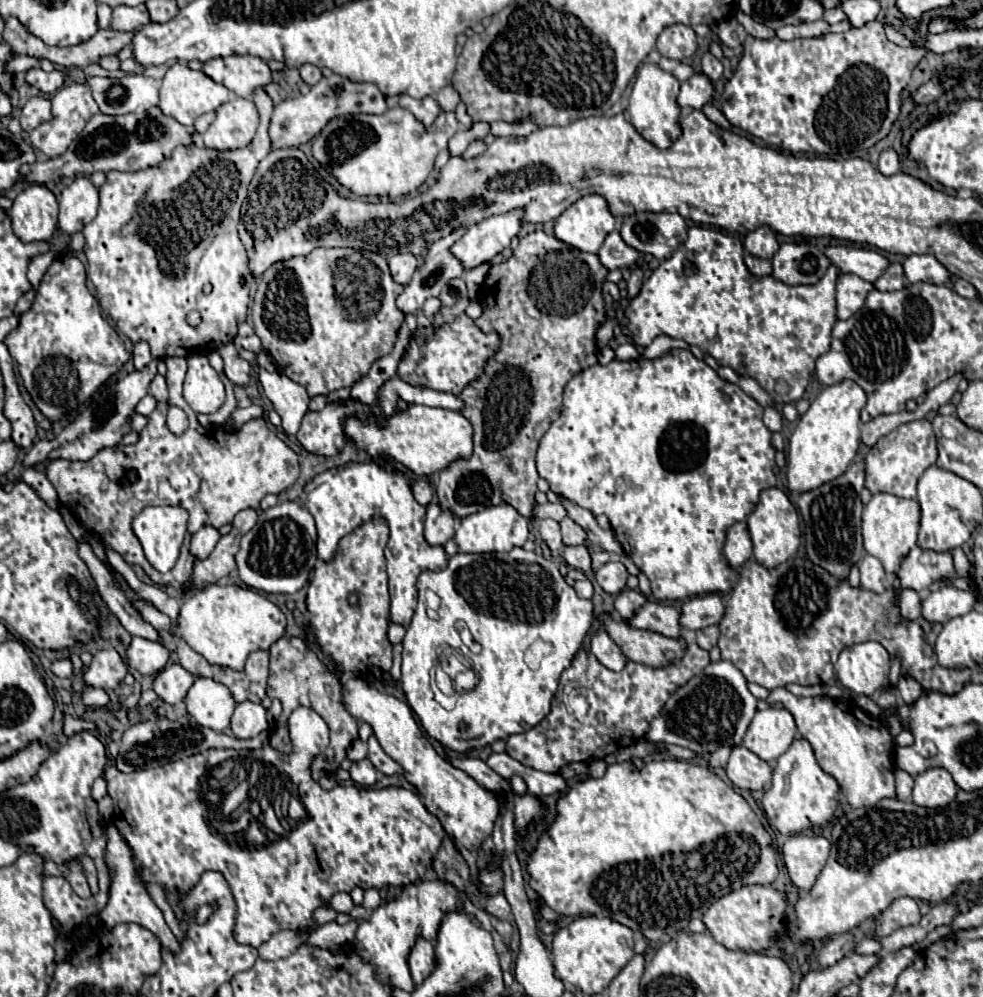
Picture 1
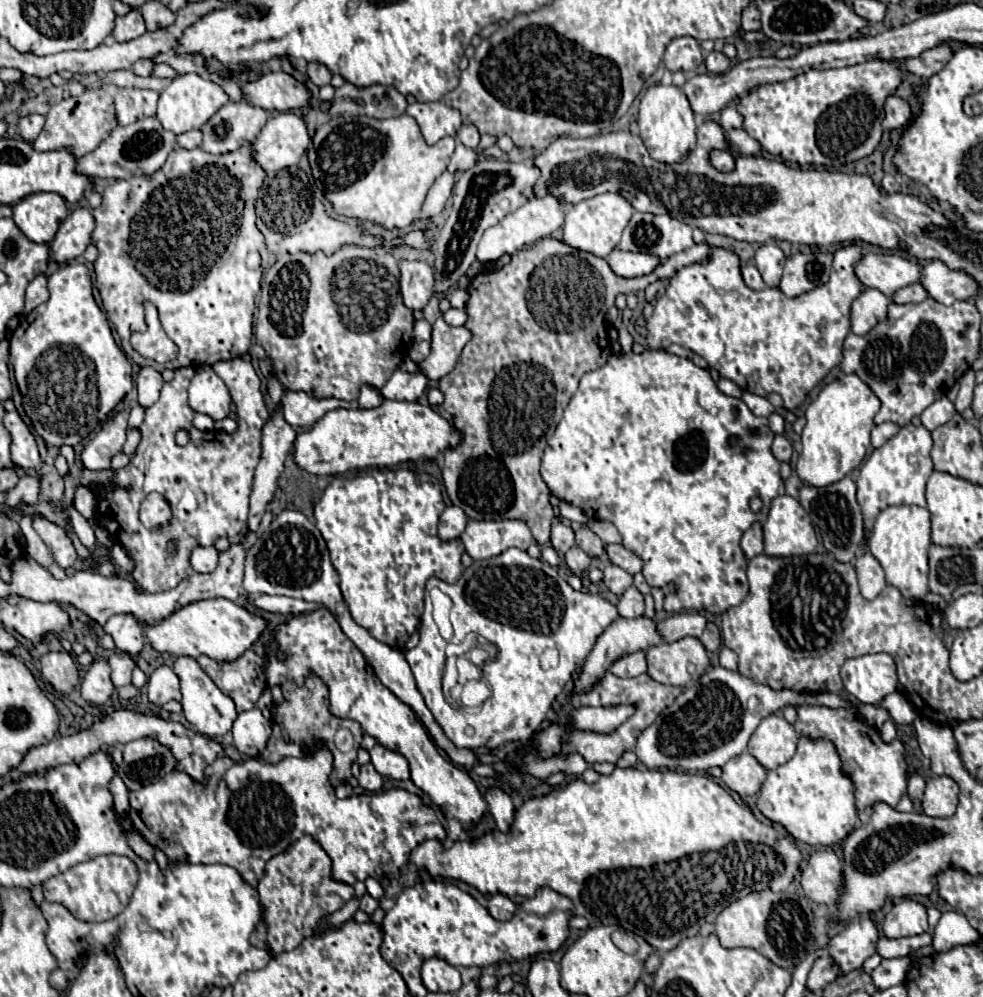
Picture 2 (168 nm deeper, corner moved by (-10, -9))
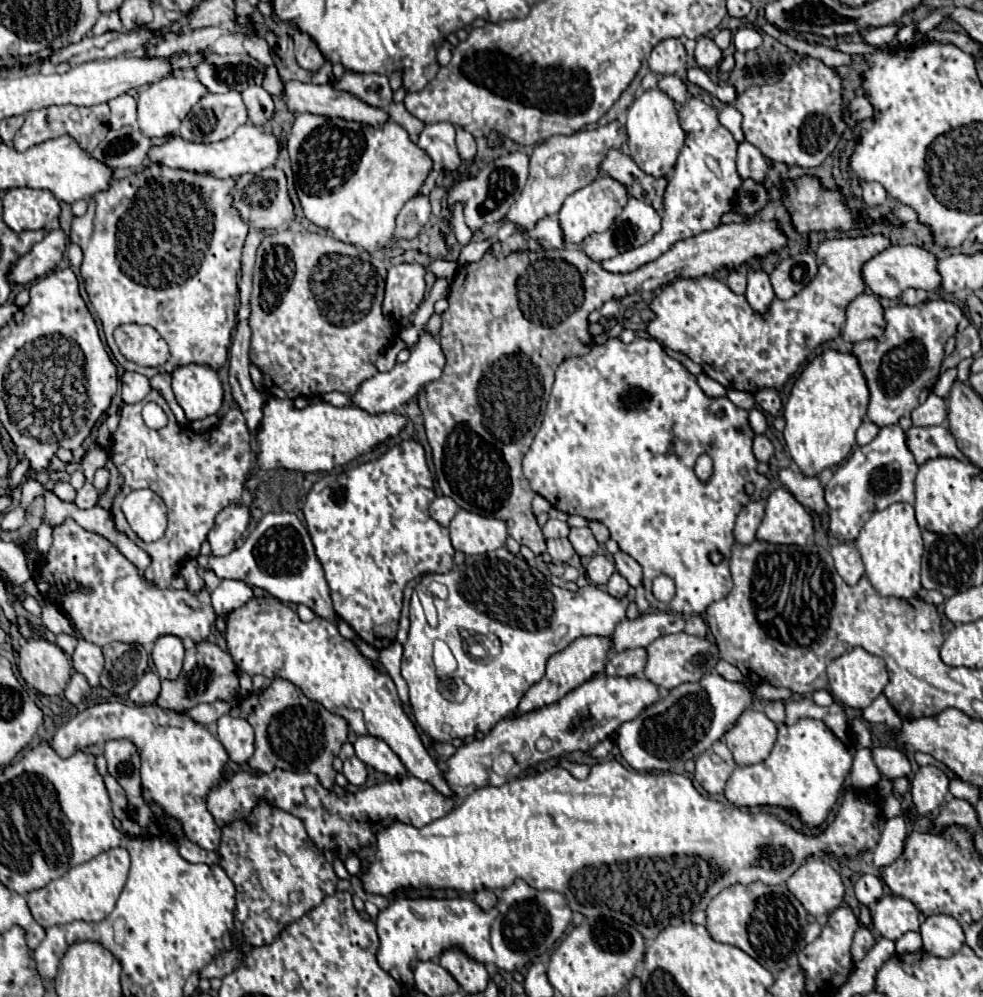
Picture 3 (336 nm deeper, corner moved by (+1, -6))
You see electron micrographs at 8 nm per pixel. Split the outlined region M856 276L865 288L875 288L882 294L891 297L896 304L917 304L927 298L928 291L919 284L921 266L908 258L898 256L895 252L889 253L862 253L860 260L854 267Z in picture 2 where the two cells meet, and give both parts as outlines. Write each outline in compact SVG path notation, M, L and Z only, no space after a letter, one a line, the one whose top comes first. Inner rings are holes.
M895 252L862 253L854 270L865 288L875 288L889 297L896 290L921 279L921 266Z
M914 282L896 290L892 294L891 301L896 304L917 304L917 302L923 302L927 298L928 291L922 287L919 282Z

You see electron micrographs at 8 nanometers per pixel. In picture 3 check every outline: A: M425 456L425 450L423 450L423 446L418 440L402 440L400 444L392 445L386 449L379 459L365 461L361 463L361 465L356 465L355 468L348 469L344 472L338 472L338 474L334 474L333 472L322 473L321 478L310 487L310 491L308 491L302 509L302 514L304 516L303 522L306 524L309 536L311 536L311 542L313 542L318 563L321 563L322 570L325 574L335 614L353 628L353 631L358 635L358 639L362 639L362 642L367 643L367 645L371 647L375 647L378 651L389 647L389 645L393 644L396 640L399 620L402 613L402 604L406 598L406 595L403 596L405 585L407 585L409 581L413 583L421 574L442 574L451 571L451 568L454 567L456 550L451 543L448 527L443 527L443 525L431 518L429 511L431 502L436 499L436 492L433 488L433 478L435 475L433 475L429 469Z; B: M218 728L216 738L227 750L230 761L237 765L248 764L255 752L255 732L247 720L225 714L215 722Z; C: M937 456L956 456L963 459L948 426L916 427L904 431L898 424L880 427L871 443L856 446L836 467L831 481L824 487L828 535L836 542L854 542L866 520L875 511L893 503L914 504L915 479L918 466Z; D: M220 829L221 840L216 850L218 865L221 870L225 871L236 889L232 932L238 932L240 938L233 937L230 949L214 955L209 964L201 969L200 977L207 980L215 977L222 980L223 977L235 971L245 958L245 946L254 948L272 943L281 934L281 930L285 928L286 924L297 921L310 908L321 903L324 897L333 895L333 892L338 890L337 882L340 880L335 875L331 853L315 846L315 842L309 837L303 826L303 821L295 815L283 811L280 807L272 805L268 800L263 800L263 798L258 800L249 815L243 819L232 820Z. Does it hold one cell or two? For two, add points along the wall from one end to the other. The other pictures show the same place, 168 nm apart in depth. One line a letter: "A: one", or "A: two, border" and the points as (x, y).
A: one
B: one
C: two, border (905, 431), (905, 445), (918, 465)
D: one

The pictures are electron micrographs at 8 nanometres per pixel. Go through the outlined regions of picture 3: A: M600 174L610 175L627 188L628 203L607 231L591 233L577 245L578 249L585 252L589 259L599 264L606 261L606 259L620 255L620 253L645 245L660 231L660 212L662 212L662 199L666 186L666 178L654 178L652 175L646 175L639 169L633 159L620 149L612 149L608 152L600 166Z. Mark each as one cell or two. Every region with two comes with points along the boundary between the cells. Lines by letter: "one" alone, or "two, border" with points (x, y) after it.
A: two, border (628, 196), (650, 204), (659, 212)

